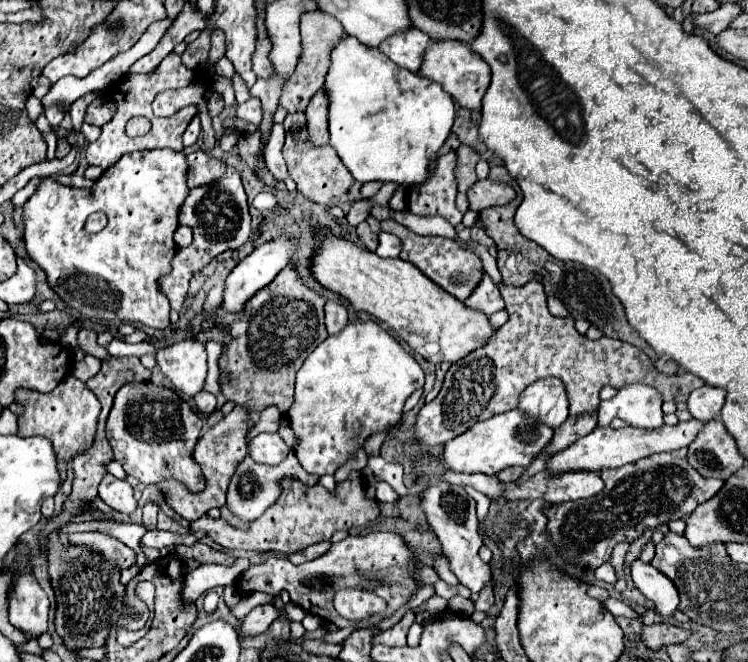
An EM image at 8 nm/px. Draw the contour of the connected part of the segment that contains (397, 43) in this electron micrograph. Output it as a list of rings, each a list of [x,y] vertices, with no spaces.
[[[408,28],[408,32],[398,32],[396,36],[388,36],[378,48],[398,66],[408,68],[410,72],[418,72],[422,62],[422,52],[428,48],[430,36],[420,32],[418,28]]]

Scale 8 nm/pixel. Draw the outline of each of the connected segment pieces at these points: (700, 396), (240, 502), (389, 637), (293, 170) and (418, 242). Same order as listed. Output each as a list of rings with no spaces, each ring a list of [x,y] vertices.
[[[704,384],[702,388],[694,390],[688,396],[688,410],[696,420],[714,420],[718,418],[722,406],[726,400],[726,390],[724,388],[716,388],[716,386],[708,386]]]
[[[292,452],[288,454],[288,458],[286,458],[284,462],[280,462],[280,466],[256,464],[254,460],[250,460],[250,456],[246,456],[246,458],[238,464],[238,468],[236,468],[236,472],[232,474],[232,480],[230,480],[230,484],[228,484],[228,494],[226,494],[226,506],[228,506],[228,510],[230,510],[236,518],[240,518],[242,522],[250,524],[250,522],[256,520],[270,504],[274,504],[274,502],[278,500],[278,496],[280,496],[280,492],[282,492],[282,484],[280,484],[280,482],[282,482],[282,478],[286,478],[286,476],[292,476],[292,478],[300,480],[304,486],[314,486],[314,484],[318,482],[318,476],[308,474],[308,472],[302,470],[302,466],[298,464],[298,460],[296,460],[296,456],[294,456]]]
[[[406,612],[398,624],[394,624],[392,628],[388,628],[388,630],[384,630],[384,632],[378,632],[378,634],[372,638],[372,644],[404,646],[404,644],[406,644],[406,632],[408,632],[410,624],[414,622],[414,618],[416,618],[416,616],[414,616],[412,612]]]
[[[288,114],[286,120],[284,120],[284,128],[286,128],[284,160],[286,160],[286,166],[288,166],[288,174],[296,182],[300,194],[304,194],[308,200],[324,204],[324,206],[338,206],[338,204],[344,204],[344,202],[362,200],[362,196],[360,196],[362,184],[358,180],[354,180],[354,176],[340,162],[336,152],[332,152],[332,148],[328,144],[324,148],[320,148],[320,152],[318,152],[308,142],[304,114]]]
[[[382,220],[380,228],[384,232],[396,234],[404,248],[400,252],[402,260],[410,260],[414,266],[418,266],[430,280],[434,280],[440,288],[444,288],[446,292],[450,292],[454,298],[458,300],[466,300],[476,284],[480,284],[480,280],[484,278],[484,264],[480,260],[480,256],[476,256],[474,252],[462,250],[454,240],[448,240],[444,236],[416,236],[414,232],[408,232],[402,224],[396,224],[394,220]]]

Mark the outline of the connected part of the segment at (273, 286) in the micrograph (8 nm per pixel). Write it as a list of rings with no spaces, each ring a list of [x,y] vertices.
[[[286,266],[268,286],[264,286],[248,304],[244,306],[242,312],[238,314],[220,314],[216,312],[214,324],[226,326],[234,340],[228,344],[228,350],[224,356],[220,356],[220,386],[222,392],[228,400],[236,404],[244,404],[252,410],[254,416],[258,416],[266,406],[276,404],[280,410],[288,410],[292,404],[292,394],[294,394],[294,376],[304,364],[304,360],[314,352],[314,348],[326,340],[326,326],[324,326],[324,298],[308,290],[300,278],[296,276],[292,266]]]

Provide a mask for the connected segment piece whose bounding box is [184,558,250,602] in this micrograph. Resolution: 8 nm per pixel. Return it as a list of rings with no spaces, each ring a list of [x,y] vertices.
[[[238,558],[231,566],[200,564],[196,570],[186,574],[184,598],[194,602],[204,594],[204,591],[208,591],[208,588],[212,588],[212,586],[224,587],[235,584],[249,565],[249,560],[245,558]]]

